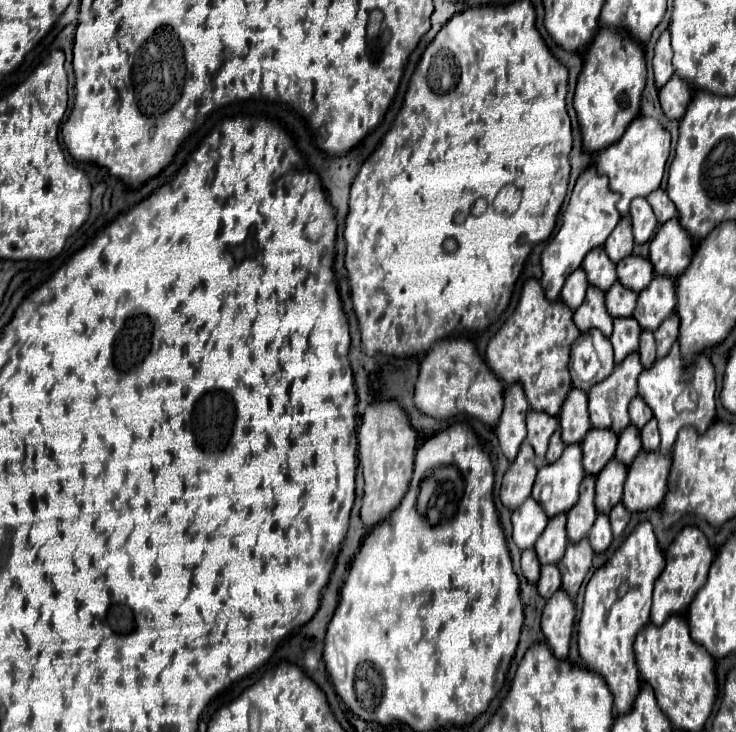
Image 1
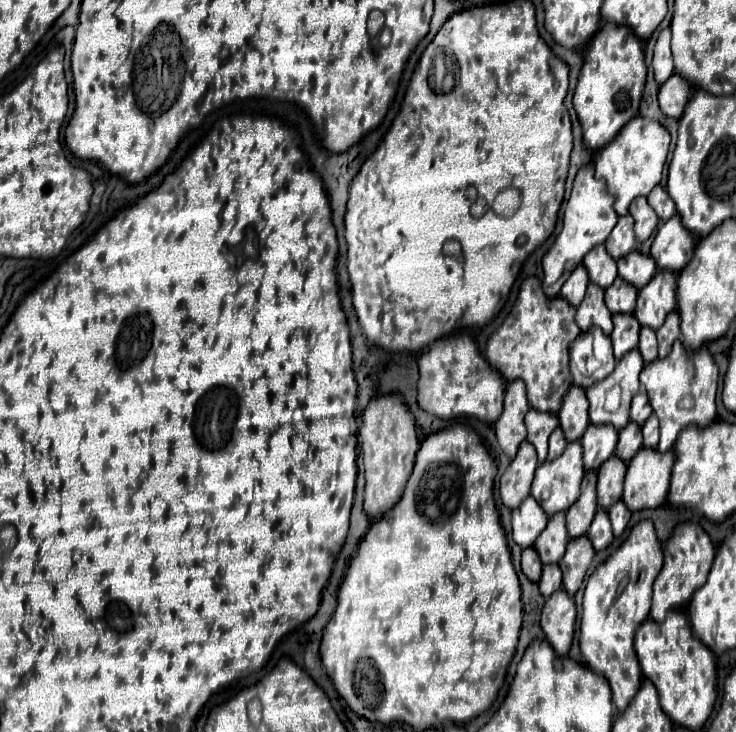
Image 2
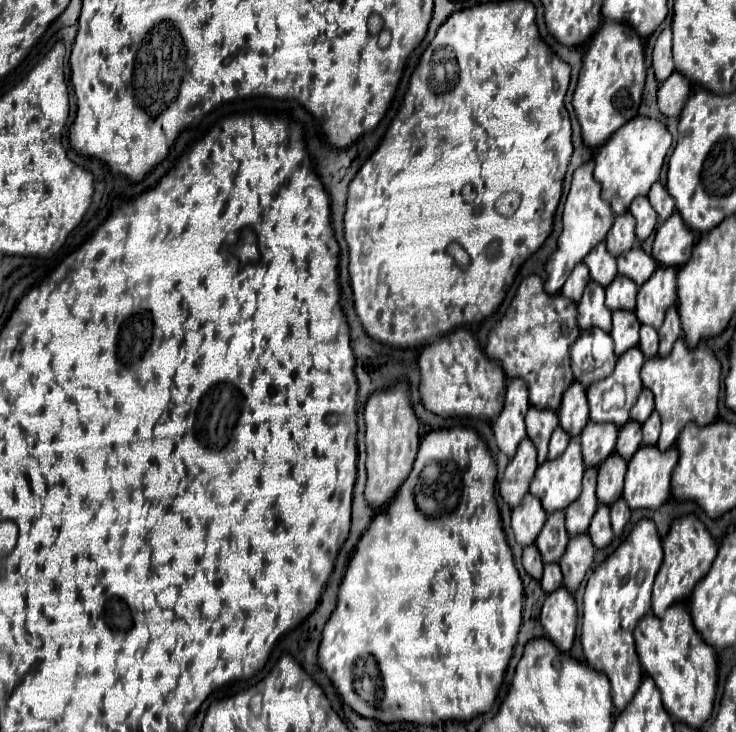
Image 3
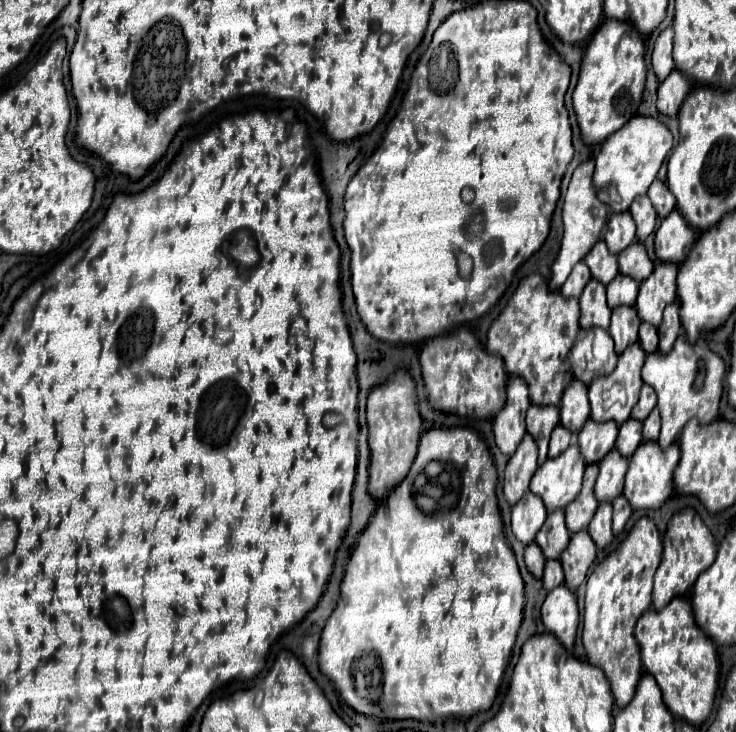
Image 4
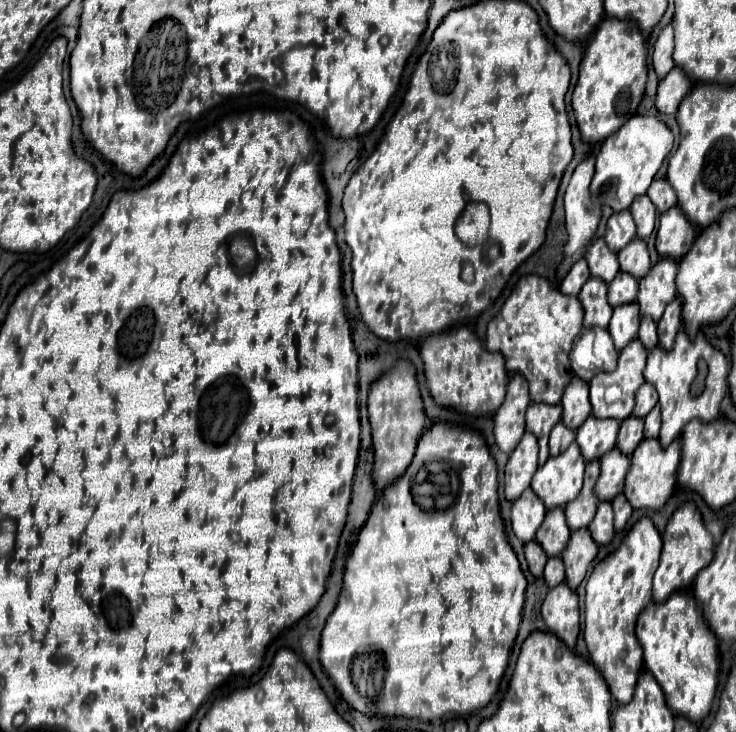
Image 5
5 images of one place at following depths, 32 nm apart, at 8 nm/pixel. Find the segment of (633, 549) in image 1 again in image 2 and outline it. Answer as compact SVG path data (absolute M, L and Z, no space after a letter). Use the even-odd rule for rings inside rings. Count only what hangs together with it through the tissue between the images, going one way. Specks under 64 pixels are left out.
M640 520L622 546L600 564L586 582L584 612L580 622L580 650L594 672L606 676L612 688L612 702L622 712L642 684L640 664L634 652L634 632L650 614L652 584L662 568L662 546L650 520Z

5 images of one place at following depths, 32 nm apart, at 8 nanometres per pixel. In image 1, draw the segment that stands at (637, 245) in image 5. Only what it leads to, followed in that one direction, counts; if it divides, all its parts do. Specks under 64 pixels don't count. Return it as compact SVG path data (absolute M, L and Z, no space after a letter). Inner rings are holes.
M630 254L618 262L618 280L626 288L640 292L650 284L652 278L654 278L654 266L650 264L650 260L642 256Z

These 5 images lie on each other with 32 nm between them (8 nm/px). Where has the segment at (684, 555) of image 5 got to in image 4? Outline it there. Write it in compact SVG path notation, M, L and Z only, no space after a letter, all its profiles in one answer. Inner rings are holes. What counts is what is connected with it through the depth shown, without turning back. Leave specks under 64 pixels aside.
M684 508L672 516L662 542L664 542L664 552L662 552L662 562L654 576L654 592L652 592L654 608L662 608L664 604L668 604L670 598L690 594L698 574L704 572L716 556L714 536L710 534L710 530L706 528L706 524L702 522L702 518L696 514L694 508Z

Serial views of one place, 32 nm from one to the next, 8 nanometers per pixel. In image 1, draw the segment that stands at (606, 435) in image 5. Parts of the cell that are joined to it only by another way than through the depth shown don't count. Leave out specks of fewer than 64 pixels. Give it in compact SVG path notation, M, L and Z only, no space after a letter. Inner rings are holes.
M590 428L582 440L584 470L586 474L598 474L604 464L614 458L618 434L610 428Z

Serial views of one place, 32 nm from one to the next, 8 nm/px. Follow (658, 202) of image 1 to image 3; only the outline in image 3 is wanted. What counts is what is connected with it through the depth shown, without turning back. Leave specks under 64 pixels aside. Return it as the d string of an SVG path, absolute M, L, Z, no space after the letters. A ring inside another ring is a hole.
M656 182L656 184L650 188L650 192L648 192L648 200L650 200L650 204L654 206L654 210L658 212L660 220L666 220L666 218L676 210L672 196L668 194L666 186L662 186L660 182Z

